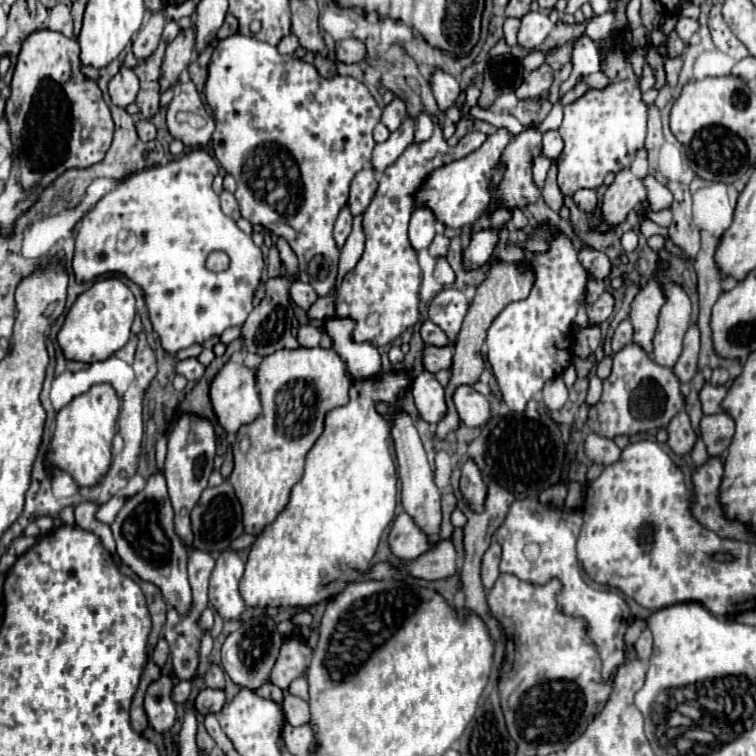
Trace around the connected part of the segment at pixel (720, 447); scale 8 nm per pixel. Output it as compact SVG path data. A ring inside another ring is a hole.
M727 413L705 415L701 419L701 437L707 445L709 455L713 457L725 453L725 449L731 445L733 433L735 433L735 423Z

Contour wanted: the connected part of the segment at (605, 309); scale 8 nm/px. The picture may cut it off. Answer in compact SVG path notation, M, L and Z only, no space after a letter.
M605 291L595 303L587 305L587 315L589 315L589 319L591 319L593 323L599 325L599 323L603 323L605 319L611 317L613 307L615 307L615 299L613 299L613 295L611 295L609 291Z

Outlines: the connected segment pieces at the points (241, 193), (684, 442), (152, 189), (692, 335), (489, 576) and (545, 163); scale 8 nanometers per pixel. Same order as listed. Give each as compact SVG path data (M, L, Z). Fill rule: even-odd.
M231 35L219 41L209 63L205 99L215 113L213 151L221 167L237 181L235 195L241 215L251 225L261 225L287 239L299 259L299 279L311 283L317 297L329 295L335 289L339 265L333 225L349 199L349 185L355 173L371 161L375 147L371 133L381 119L381 107L361 81L341 75L325 79L313 65L281 55L277 47L245 35Z
M679 411L671 423L667 425L669 431L669 447L677 453L677 455L685 455L691 453L695 441L697 441L697 433L693 431L691 423L689 423L689 415L685 411Z
M193 149L167 165L141 169L121 181L119 187L105 193L81 217L75 235L73 273L77 283L93 281L105 273L123 273L129 281L139 285L149 305L153 329L157 331L163 349L173 357L179 349L195 343L201 345L203 341L221 335L227 327L243 325L245 317L253 309L253 295L263 273L261 249L253 243L251 235L243 233L219 207L219 197L211 189L215 175L217 163L203 149ZM211 251L225 251L229 255L231 265L227 271L213 273L205 267Z
M691 325L683 339L681 357L677 359L677 363L673 367L673 373L677 375L677 379L681 383L691 381L693 375L697 373L697 357L699 357L699 329L697 329L697 325Z
M491 541L489 549L483 555L483 565L481 565L481 579L487 589L491 589L493 581L499 577L499 559L501 559L501 545L497 541Z
M539 155L535 157L535 163L533 163L533 179L537 181L539 187L543 187L543 181L545 181L545 175L551 167L551 159L547 159L545 155Z

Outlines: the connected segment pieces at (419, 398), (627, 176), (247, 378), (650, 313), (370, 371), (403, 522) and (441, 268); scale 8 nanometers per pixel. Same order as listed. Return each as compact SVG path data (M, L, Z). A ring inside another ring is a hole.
M429 371L419 373L413 379L411 393L415 397L415 405L417 405L419 415L427 423L435 425L445 417L445 413L447 413L445 389L443 389L443 385L437 381L437 377L433 373L429 373Z
M629 167L619 171L603 197L603 209L601 209L603 221L599 223L599 231L607 231L623 223L627 213L635 209L645 197L647 197L647 191L645 191L643 179L633 175Z
M227 363L211 381L211 405L217 415L219 425L225 429L225 433L237 433L243 423L255 421L255 417L261 413L261 401L255 387L255 369L247 369L241 363Z
M651 279L635 297L631 305L631 323L635 329L633 343L637 343L645 353L653 351L653 335L657 329L657 315L661 305L665 303L665 295L659 279Z
M333 315L325 319L325 331L333 343L331 349L347 363L349 373L357 381L379 379L383 375L383 365L377 347L371 341L355 341L353 329L355 321L349 317L341 319L339 315Z
M401 513L389 533L389 547L391 553L401 561L415 561L425 551L433 549L435 543L429 539L427 533L419 529L409 513Z
M437 259L433 277L435 277L441 285L453 285L453 283L455 283L455 273L453 273L453 269L449 267L447 259Z

